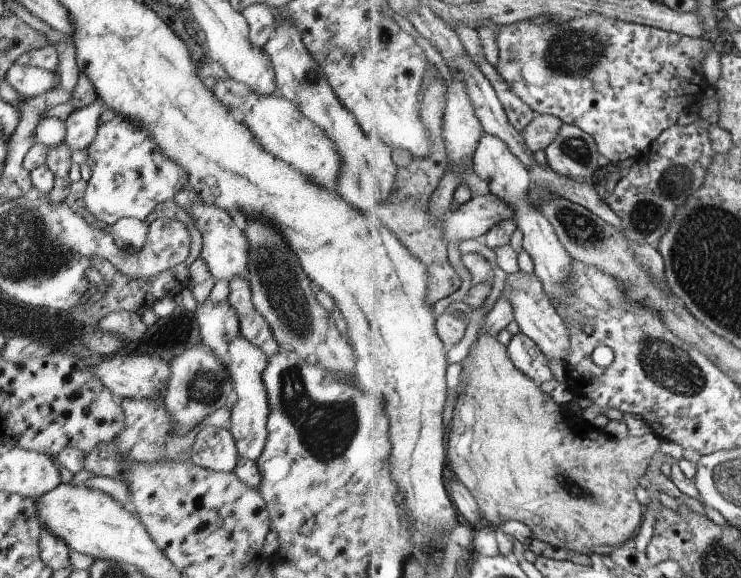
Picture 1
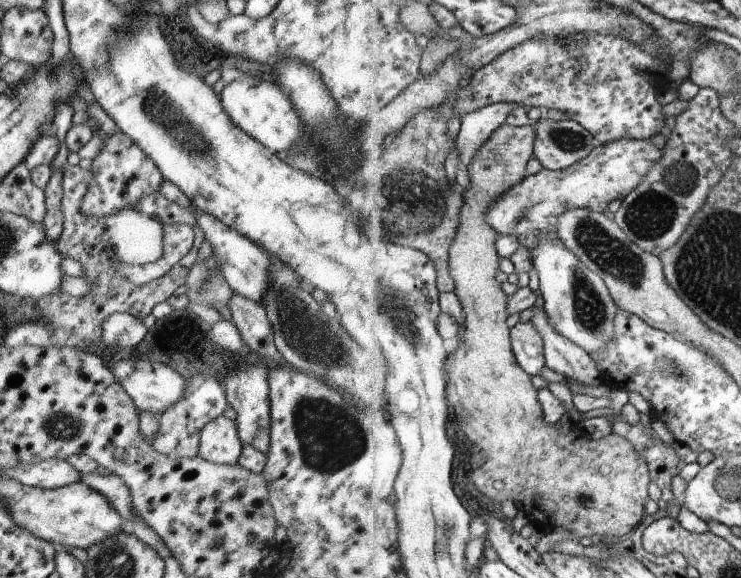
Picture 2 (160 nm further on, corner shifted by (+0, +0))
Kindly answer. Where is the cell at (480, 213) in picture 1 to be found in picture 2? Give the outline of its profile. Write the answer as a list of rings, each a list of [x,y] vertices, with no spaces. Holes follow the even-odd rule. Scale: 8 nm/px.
[[[625,137],[601,144],[586,159],[563,170],[541,169],[521,184],[509,189],[487,213],[488,223],[501,235],[516,236],[529,252],[548,235],[557,238],[558,220],[571,209],[605,212],[613,200],[622,201],[633,192],[663,156],[665,148],[657,148],[651,139]]]

